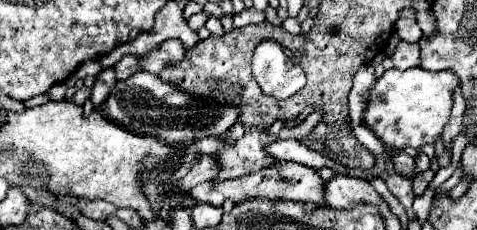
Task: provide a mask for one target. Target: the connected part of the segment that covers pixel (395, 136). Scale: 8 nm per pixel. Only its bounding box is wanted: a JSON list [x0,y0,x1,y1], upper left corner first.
[363,67,459,149]

